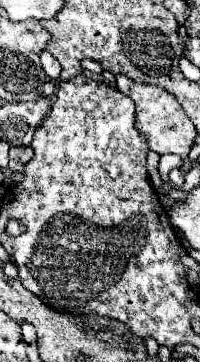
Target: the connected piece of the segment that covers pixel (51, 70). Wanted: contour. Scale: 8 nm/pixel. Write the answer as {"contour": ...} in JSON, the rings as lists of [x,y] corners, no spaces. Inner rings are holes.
{"contour":[[[42,51],[40,59],[42,59],[42,69],[46,71],[46,75],[48,75],[52,81],[58,81],[58,79],[60,79],[60,71],[62,71],[58,59],[52,57],[52,53],[48,53],[48,51]]]}

